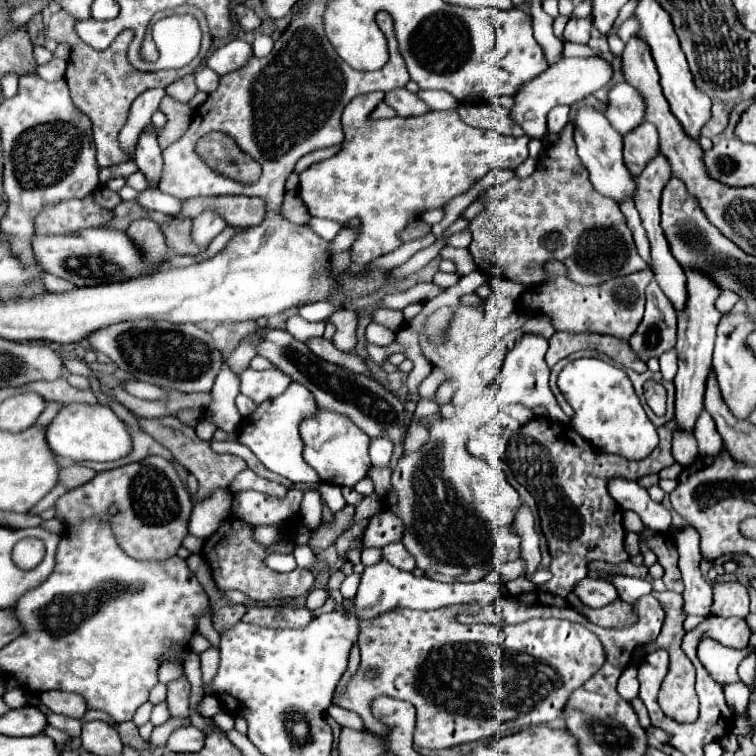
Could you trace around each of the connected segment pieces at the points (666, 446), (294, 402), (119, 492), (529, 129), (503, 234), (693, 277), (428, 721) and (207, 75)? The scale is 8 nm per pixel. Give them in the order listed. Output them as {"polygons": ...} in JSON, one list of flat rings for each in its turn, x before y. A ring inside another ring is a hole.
{"polygons":[[[545,415,527,421,517,431,503,431,507,441,505,463,511,467,515,479,533,495,541,531,547,539,551,555,549,569,555,577,555,585,547,585,547,591,567,599,573,591,573,583,587,575,587,563,595,559,607,563,621,563,629,559,623,549,625,529,621,525,621,509,615,499,605,493,605,489,613,477,639,479,649,473,659,473,675,463,671,453,673,429,663,425,657,427,657,433,659,445,649,457,641,461,627,461,623,457,593,449,593,445,569,425]],[[291,383,285,393,275,397,273,401,261,403,247,419,241,421,241,431,237,429,237,441,249,447,255,457,273,473,287,477,293,483,315,483,319,477,315,471,305,463,301,451,303,441,299,435,299,425,317,413,317,403,311,391,307,391,299,383]],[[149,455,139,463,129,463,111,471,97,473,83,487,71,489,55,503,57,519,69,525,79,523,79,515,107,515,107,509,117,505,117,515,111,517,111,527,117,535,121,549,137,561,167,561,181,547,187,535,191,517,191,497,177,477,171,461]],[[563,57,557,63,553,63,547,71,533,77,531,81,525,81,523,87,515,93,515,105,511,109,511,121,519,125,529,137,543,137,545,135,545,121,553,107,559,105,573,105,581,101,583,97,591,95,593,91,607,85,611,79,611,67,601,57]],[[571,123,561,131,557,147,543,151,531,177,513,177,485,191,483,197,487,199,487,209,469,225,473,233,469,251,477,269,489,277,501,275,529,287,545,279,543,263,547,259,565,263,571,279,583,285,597,285,647,269,635,249,619,203,603,197,589,181,589,171,583,169,583,161,577,155]],[[685,271,687,273,687,285,691,291,691,299,687,301,687,311,679,313,679,331,677,331,677,355,681,349,679,359,679,371,675,377,675,429,693,435,695,423,703,411,703,393,705,393,705,379,707,371,711,371,711,355,715,345,715,327,721,319,721,313,715,309,713,301,719,295,719,289,709,279,703,279,703,275]],[[443,607,443,609,435,609,435,611,413,611,413,609,399,609,399,611,389,611,387,615,381,615,379,619,375,619,375,623,363,623,363,631,359,635,359,649,361,649,361,665,359,671,353,675,353,679,349,681,343,697,339,699,339,705,343,709,355,711,363,723,365,729,375,733,375,735,387,735,387,727,377,721,371,713,371,701,379,695,387,695,387,697,395,697,401,701,409,701,413,703,413,707,417,709,417,729,415,729,415,745,417,747,425,747,425,749,447,749,447,747,455,747,461,743,469,743,469,741,479,741,479,739,487,739,491,735,495,735,497,731,501,733,515,733,523,727,533,727,533,725,543,725,549,723,553,719,557,719,563,711,563,701,567,701,567,695,579,687,581,683,585,683,601,665,603,665,603,645,599,643,599,639,587,631,583,625,573,623,573,621,561,621,561,619,533,619,527,623,519,623,519,625,505,625,505,627,497,627,497,625,463,625,459,621,455,621,455,615,461,611,461,607],[375,627,383,627,383,631,375,635]],[[203,67,195,73,195,85,199,91,205,91,209,95,215,91,215,87,219,87,219,75,215,75,215,71,211,71,209,67]]]}

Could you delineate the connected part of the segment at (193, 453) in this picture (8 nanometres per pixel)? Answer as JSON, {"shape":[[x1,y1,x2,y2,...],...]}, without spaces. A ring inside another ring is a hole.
{"shape":[[137,417,141,429,145,433,149,433,153,439,157,439,161,445,165,445,177,463,181,463,189,473,193,473,199,481,199,491,197,491,197,501,201,501,203,497,207,497,213,489,217,487,229,487,229,483,233,481,233,477,237,473,241,473,243,469,247,469,245,461,235,457,235,455,221,455,221,453,215,453,211,449,211,443,209,441,203,441,195,435,195,429,193,427,187,427,183,425,179,419,175,417,161,417,161,419,143,419,143,417]]}

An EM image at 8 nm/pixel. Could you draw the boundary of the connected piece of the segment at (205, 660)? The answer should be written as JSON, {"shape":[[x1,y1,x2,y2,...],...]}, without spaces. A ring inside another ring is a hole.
{"shape":[[211,645,199,657,201,657,201,671,203,671,203,687,207,687,207,683,211,683,211,679,215,677,215,671,219,665,219,649]]}

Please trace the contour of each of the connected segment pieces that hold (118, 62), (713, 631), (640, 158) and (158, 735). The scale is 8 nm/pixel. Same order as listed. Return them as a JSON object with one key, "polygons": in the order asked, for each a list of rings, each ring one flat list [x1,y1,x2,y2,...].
{"polygons":[[[59,11,51,17,49,37,55,39,57,43,69,43,71,45,71,57,69,57,65,79,69,83,69,91,71,91,71,99,73,99,75,107,79,111,83,111,93,123,93,139,95,139,95,147,97,147,97,165,99,167,109,167,109,165,133,161,133,151,123,151,121,143,117,139,119,131,127,123,131,103,135,101,137,95,141,95,143,91,147,91,151,87,167,87,173,81,177,81,177,79,181,79,189,73,195,73,195,69,199,67,199,63,203,61,203,57,207,55,207,51,211,47,211,35,209,35,205,15,201,13,201,21,199,21,199,27,203,31,203,41,201,41,199,55,187,67,181,67,181,69,175,69,175,71,159,71,159,73,141,73,141,71,137,71,129,65,129,61,127,61,127,47,129,47,129,41,131,41,131,31,129,29,125,29,113,41,111,47,107,47,105,51,97,51,93,47,87,47,75,35,73,25,75,25,75,19,71,19,71,15,67,15,65,11]],[[705,617,705,621,693,631,693,645,697,649,697,641,701,635,709,635,711,639,719,641,721,645,747,645,749,643,749,627,745,619,739,617]],[[641,123,627,135,623,135,623,161,627,169,637,175,643,171,643,165,659,153,657,131,651,123]],[[170,718,164,724,154,728,149,742,154,746,163,746,166,744,170,734,176,728,180,726,188,726,190,724,190,718]]]}

